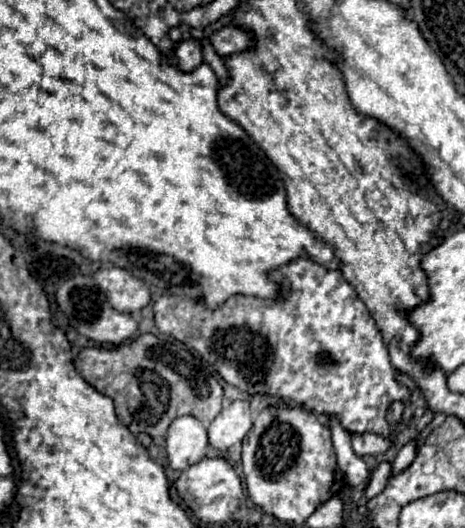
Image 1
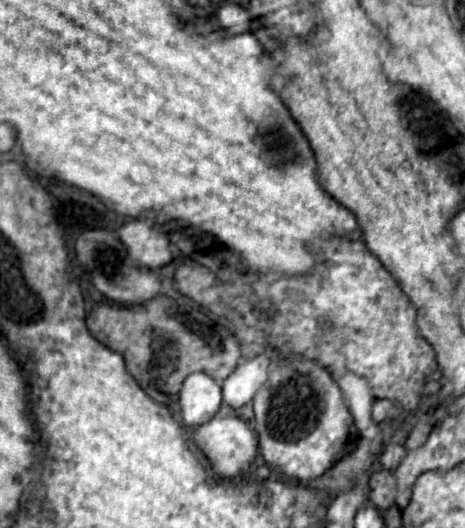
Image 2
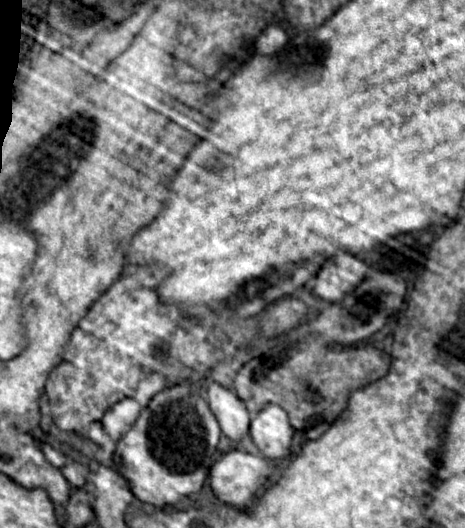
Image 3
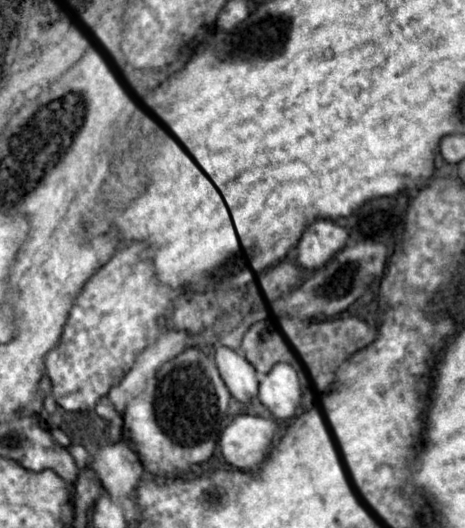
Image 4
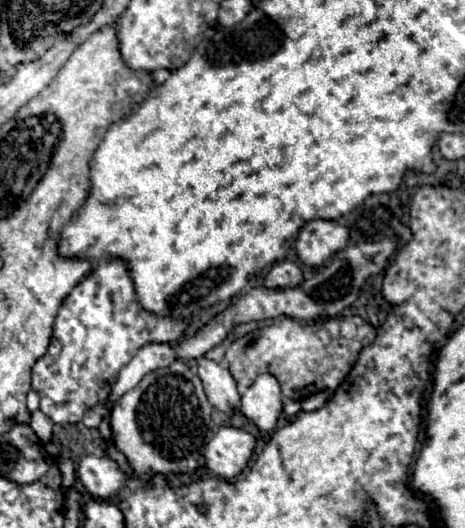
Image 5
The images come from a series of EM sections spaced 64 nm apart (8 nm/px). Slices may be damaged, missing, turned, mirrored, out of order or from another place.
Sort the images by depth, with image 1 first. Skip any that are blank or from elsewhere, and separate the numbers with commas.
1, 2, 3, 4, 5

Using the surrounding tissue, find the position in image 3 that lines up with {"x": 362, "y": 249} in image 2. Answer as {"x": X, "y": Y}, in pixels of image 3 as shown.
{"x": 126, "y": 273}

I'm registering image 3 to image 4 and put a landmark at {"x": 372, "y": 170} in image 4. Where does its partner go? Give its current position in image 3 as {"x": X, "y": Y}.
{"x": 398, "y": 205}

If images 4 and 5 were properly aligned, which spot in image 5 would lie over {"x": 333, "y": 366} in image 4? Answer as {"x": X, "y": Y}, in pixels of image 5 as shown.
{"x": 339, "y": 363}

